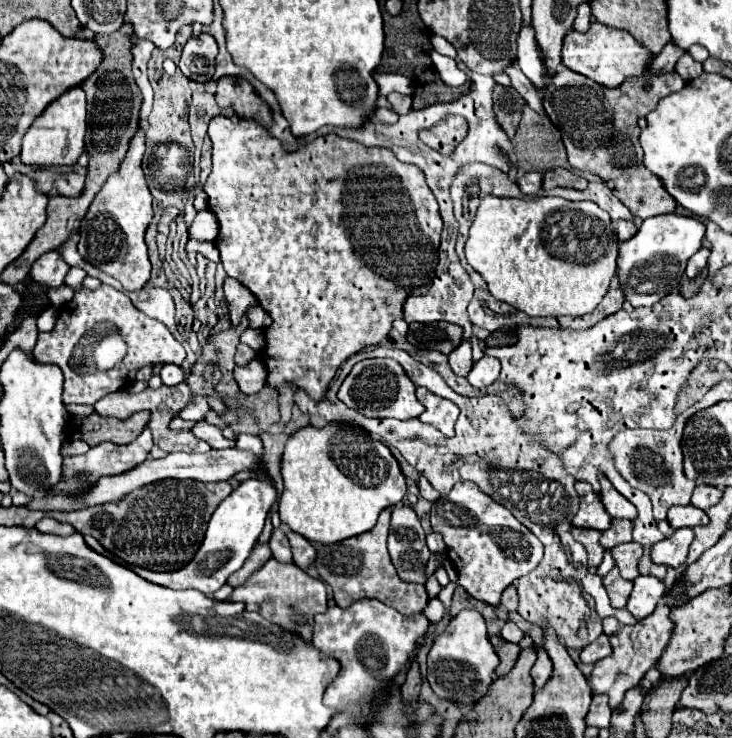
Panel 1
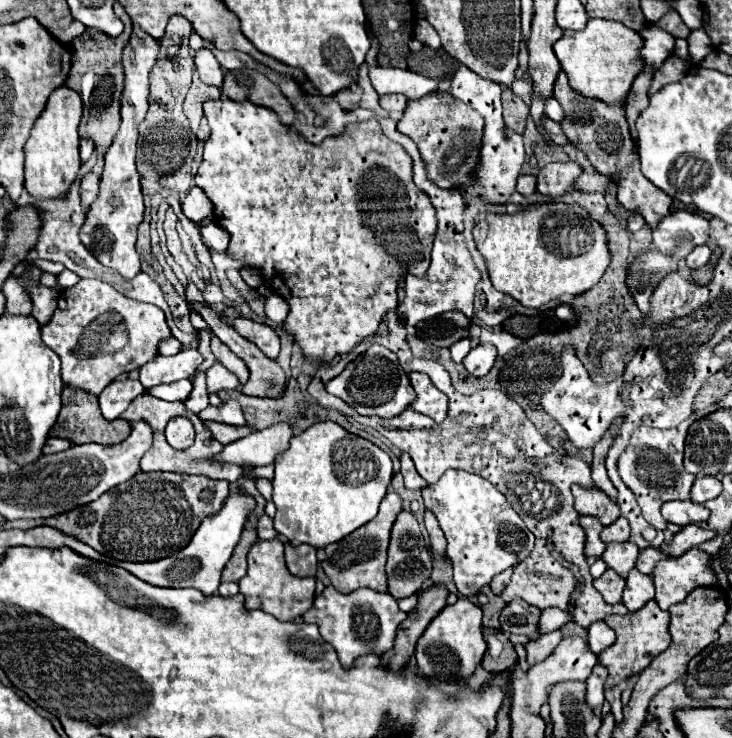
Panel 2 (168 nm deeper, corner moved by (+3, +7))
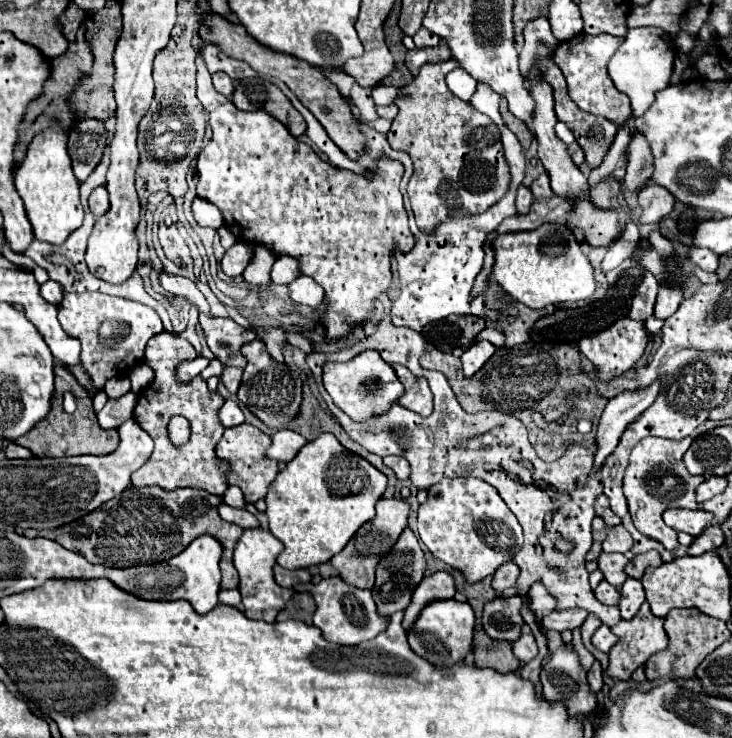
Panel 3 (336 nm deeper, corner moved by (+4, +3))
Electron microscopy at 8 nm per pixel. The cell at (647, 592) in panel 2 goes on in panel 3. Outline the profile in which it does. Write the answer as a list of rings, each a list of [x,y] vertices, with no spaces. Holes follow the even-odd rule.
[[[627,578],[625,584],[621,586],[621,602],[619,602],[621,618],[631,620],[643,602],[645,602],[645,592],[643,592],[641,580]]]

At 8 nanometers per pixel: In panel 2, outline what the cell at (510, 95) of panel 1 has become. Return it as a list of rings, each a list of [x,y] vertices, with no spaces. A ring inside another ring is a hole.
[[[502,90],[502,106],[504,106],[504,122],[510,130],[524,134],[526,118],[528,118],[528,106],[510,90]]]

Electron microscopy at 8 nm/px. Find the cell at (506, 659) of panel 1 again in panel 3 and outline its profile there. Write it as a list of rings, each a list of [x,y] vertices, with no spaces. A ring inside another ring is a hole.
[[[483,630],[475,632],[475,666],[493,668],[497,672],[515,672],[521,662],[515,658],[511,644],[505,640],[491,640]]]

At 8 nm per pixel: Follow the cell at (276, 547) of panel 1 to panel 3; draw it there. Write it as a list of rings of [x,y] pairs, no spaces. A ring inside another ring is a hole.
[[[223,504],[223,506],[219,506],[219,516],[223,520],[227,520],[227,522],[239,524],[243,530],[247,530],[247,528],[261,528],[259,520],[251,512],[241,510],[241,508],[231,508],[231,506]]]

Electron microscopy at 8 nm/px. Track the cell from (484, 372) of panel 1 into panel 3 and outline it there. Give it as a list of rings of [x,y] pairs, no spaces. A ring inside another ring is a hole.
[[[481,340],[481,342],[473,342],[461,356],[461,362],[463,362],[463,372],[465,376],[473,376],[475,372],[479,372],[479,368],[493,356],[497,348],[487,342],[487,340]]]

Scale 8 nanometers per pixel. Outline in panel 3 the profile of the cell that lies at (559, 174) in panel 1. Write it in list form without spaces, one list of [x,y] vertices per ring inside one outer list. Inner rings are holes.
[[[541,174],[533,184],[531,184],[531,192],[535,198],[547,198],[547,196],[553,196],[551,192],[551,184],[547,180],[547,174]]]

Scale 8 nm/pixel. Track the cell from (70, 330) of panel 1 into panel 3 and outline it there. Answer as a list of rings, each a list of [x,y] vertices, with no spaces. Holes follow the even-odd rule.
[[[101,292],[65,294],[59,304],[59,322],[71,338],[77,338],[81,342],[81,366],[87,372],[95,390],[101,390],[109,378],[117,376],[119,372],[123,372],[129,366],[143,360],[147,340],[151,336],[163,332],[163,322],[153,308],[125,300],[125,298],[101,294]],[[103,322],[113,322],[113,338],[99,334]],[[117,344],[121,344],[121,348],[117,350],[121,360],[111,362],[109,352],[115,352]]]

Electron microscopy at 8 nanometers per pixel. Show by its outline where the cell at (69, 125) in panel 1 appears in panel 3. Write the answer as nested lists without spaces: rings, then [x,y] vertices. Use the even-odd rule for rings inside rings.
[[[51,124],[47,132],[39,132],[31,146],[27,146],[27,156],[15,172],[15,186],[23,198],[27,218],[39,240],[51,244],[63,244],[67,236],[77,230],[83,222],[83,208],[79,202],[79,182],[75,180],[71,158],[67,156],[67,132],[59,124]]]

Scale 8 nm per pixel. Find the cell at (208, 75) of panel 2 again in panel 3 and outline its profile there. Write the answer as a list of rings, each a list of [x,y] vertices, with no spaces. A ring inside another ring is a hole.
[[[215,72],[213,74],[213,86],[217,92],[225,94],[227,98],[233,94],[233,80],[225,72]]]

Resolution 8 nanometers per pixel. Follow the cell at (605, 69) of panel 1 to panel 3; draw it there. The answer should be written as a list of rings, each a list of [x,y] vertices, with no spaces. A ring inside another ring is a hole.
[[[583,32],[567,42],[561,42],[553,54],[555,64],[561,68],[565,80],[567,80],[571,100],[581,110],[585,110],[589,114],[603,116],[619,126],[631,116],[631,102],[627,100],[627,96],[623,96],[623,92],[619,92],[615,88],[613,80],[609,80],[611,76],[607,72],[607,60],[615,54],[615,50],[619,48],[621,42],[623,42],[623,38],[615,38],[611,34],[591,36],[591,34]]]

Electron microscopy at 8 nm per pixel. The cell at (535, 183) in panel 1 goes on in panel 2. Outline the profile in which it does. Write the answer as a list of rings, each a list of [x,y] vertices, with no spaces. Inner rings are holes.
[[[520,176],[516,190],[518,190],[522,196],[534,194],[534,192],[536,192],[536,178],[534,178],[534,176]]]

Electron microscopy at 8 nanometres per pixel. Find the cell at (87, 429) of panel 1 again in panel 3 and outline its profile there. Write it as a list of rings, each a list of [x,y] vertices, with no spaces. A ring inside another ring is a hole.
[[[63,366],[55,368],[55,394],[53,394],[53,406],[45,420],[41,420],[27,436],[19,438],[19,444],[29,448],[35,456],[77,456],[77,454],[111,454],[119,444],[119,432],[115,428],[103,430],[97,422],[97,414],[93,410],[91,396],[83,390],[83,386],[71,376],[71,372]],[[71,390],[77,398],[77,410],[73,414],[67,414],[63,410],[63,392]]]

